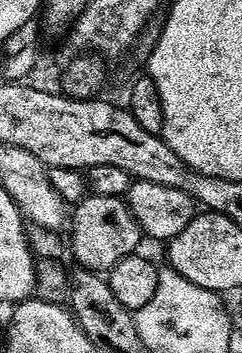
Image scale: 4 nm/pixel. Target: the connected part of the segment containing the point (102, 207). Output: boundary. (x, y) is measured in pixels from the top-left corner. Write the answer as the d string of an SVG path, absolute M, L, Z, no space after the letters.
M94 193L83 197L73 206L72 225L73 221L74 230L68 237L69 252L74 252L74 261L79 266L93 271L109 271L120 259L134 255L136 243L144 235L125 200L112 195Z

